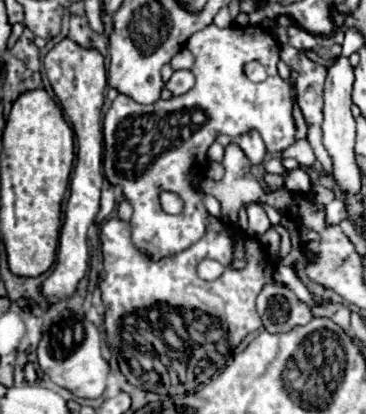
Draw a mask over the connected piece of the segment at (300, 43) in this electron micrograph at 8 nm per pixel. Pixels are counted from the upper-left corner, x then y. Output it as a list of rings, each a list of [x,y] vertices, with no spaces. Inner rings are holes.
[[[298,25],[288,27],[288,43],[296,49],[314,49],[320,43],[318,35],[310,35],[306,29]]]

